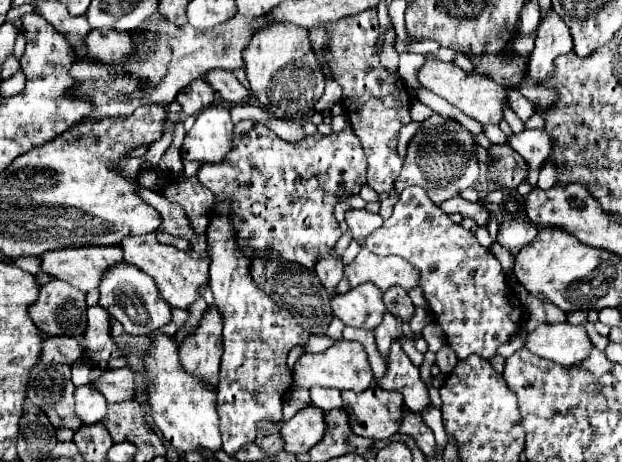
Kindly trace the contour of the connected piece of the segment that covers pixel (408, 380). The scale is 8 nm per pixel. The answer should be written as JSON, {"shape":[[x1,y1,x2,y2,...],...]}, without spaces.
{"shape":[[394,340,390,346,386,374,376,380,376,386,384,390,398,390,404,396,406,410,422,412,430,408,426,384,420,380,418,368,410,362,398,340]]}

